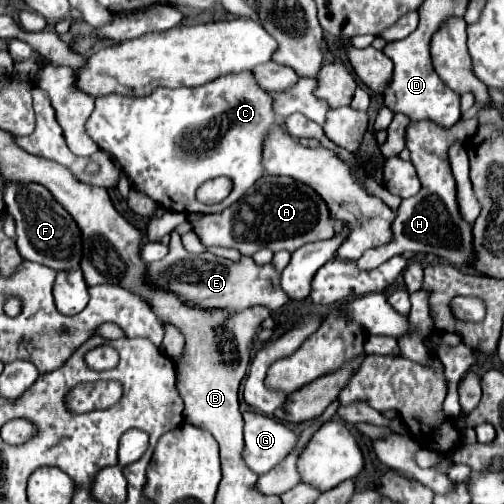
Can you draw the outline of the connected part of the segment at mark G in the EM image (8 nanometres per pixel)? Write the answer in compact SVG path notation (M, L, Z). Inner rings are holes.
M244 413L244 459L258 475L276 467L290 449L294 449L298 435L272 417L258 413Z

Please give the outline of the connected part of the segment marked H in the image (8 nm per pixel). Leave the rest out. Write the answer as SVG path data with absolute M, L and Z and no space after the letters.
M476 119L458 121L450 133L444 129L438 129L438 125L430 121L416 121L410 123L406 129L406 147L412 153L412 165L416 167L418 179L422 183L422 189L418 195L402 199L400 207L396 209L396 219L392 223L392 241L380 247L374 247L366 251L358 259L360 269L376 269L384 261L388 261L394 255L400 255L404 251L414 253L432 253L448 263L452 263L458 269L470 269L474 271L476 251L474 251L474 237L472 237L472 223L464 221L458 209L458 195L456 195L456 181L450 171L448 153L450 141L466 141L472 137L478 129Z

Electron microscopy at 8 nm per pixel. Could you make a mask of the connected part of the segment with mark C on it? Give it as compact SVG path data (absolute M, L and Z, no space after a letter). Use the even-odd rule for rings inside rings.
M238 73L218 77L218 81L210 81L210 85L202 87L156 87L146 97L130 97L120 93L100 95L96 99L94 113L86 123L86 131L102 151L110 153L122 165L122 171L128 175L132 185L152 197L164 209L178 213L222 213L264 175L262 149L266 135L276 123L278 119L270 93L258 85L252 73ZM220 175L232 179L232 193L218 205L204 205L196 201L196 189L204 181Z

